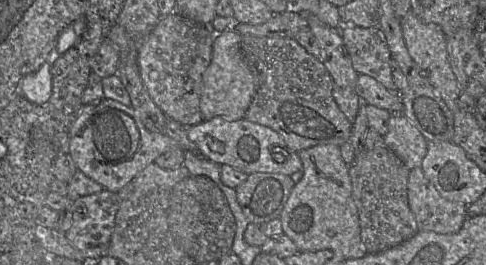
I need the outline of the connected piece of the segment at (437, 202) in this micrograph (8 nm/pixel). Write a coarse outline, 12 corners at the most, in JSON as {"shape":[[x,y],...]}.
{"shape":[[420,167],[407,191],[419,231],[456,233],[467,205],[443,197]]}

